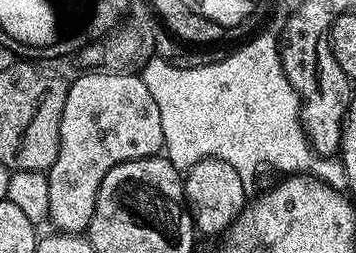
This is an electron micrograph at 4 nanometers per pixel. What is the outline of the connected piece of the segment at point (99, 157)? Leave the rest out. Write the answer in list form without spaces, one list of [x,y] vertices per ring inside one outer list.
[[[89,72],[87,76],[78,76],[69,81],[60,122],[60,150],[48,173],[49,223],[55,224],[58,227],[55,229],[62,234],[85,233],[94,213],[100,182],[104,182],[108,170],[124,162],[159,155],[164,148],[163,138],[160,106],[156,106],[156,98],[152,98],[148,86],[144,86],[141,75],[128,72]]]

